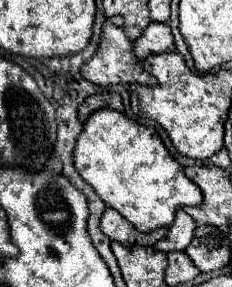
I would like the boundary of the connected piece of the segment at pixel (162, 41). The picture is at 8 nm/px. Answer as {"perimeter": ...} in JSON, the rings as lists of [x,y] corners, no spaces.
{"perimeter":[[[151,23],[145,33],[133,43],[135,45],[135,55],[139,61],[147,59],[153,53],[165,53],[173,47],[173,35],[171,27],[167,23]]]}

